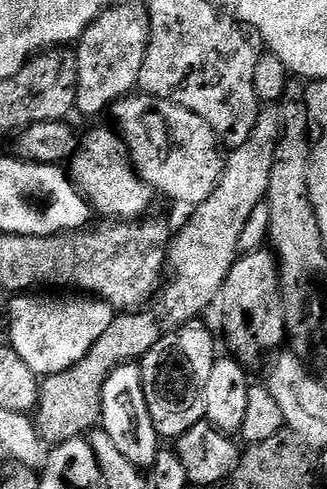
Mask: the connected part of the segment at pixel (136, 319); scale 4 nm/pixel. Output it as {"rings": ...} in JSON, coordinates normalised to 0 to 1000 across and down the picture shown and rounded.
{"rings":[[[801,219],[792,241],[780,249],[780,266],[768,266],[768,282],[755,282],[755,290],[743,290],[743,299],[709,305],[713,321],[703,317],[691,325],[688,346],[676,352],[676,364],[645,397],[645,405],[633,405],[633,413],[599,419],[587,427],[590,444],[557,462],[544,483],[538,476],[526,485],[511,509],[511,571],[477,611],[440,634],[370,638],[349,644],[339,667],[327,667],[315,691],[303,691],[303,699],[291,699],[281,716],[229,751],[193,757],[165,769],[135,771],[122,779],[125,816],[107,843],[107,865],[113,883],[141,910],[171,912],[281,885],[309,865],[315,789],[327,781],[327,773],[339,773],[349,757],[379,744],[428,738],[502,687],[523,683],[538,671],[557,671],[566,663],[593,661],[648,622],[654,628],[657,616],[676,603],[676,587],[694,560],[706,560],[706,544],[731,530],[737,515],[731,487],[743,487],[743,462],[755,462],[755,446],[768,446],[768,438],[780,438],[780,421],[813,415],[835,362],[841,315],[859,288],[859,266],[856,219]]]}

